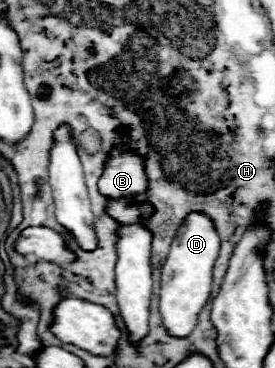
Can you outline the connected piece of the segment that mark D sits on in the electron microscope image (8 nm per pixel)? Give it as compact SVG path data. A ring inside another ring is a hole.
M192 211L172 239L170 253L160 273L160 315L170 335L186 337L198 323L198 313L212 291L212 267L220 253L220 237L214 221L204 211Z

